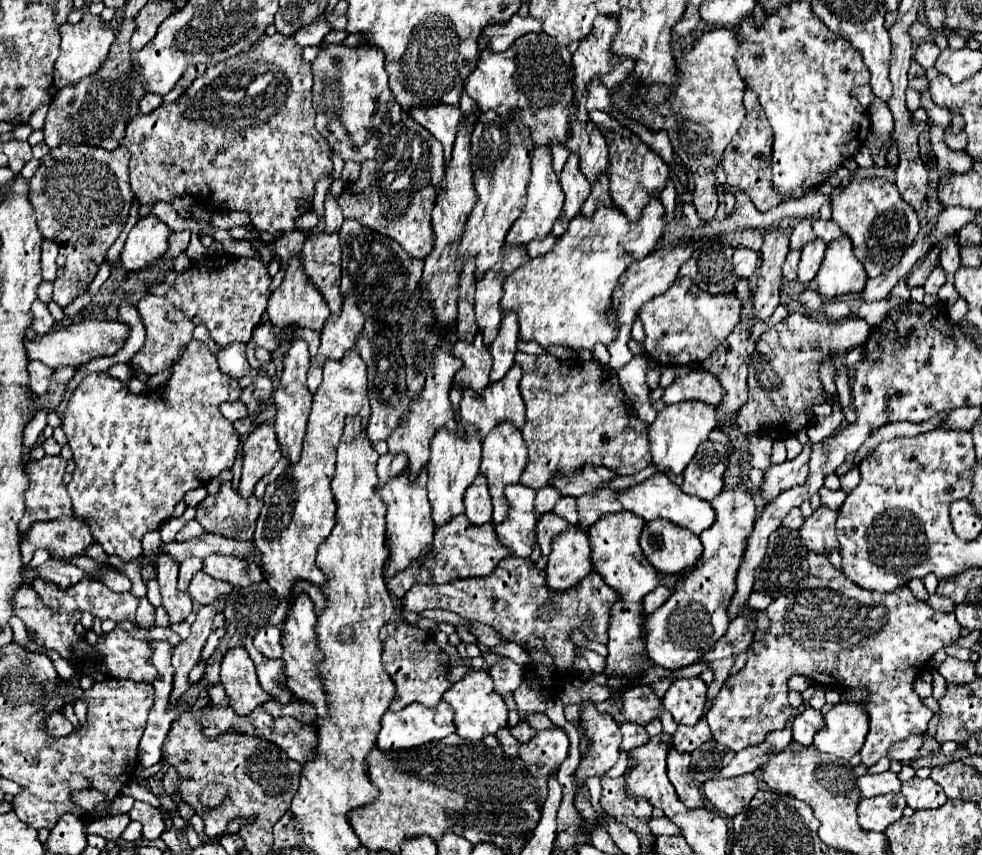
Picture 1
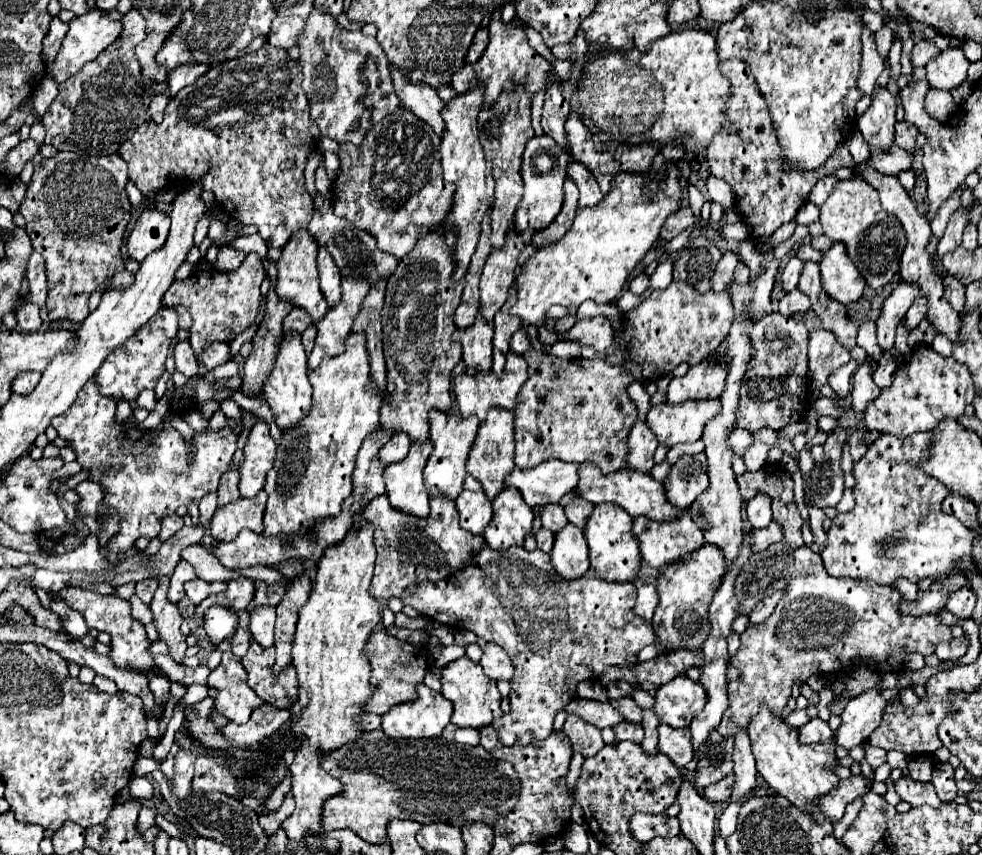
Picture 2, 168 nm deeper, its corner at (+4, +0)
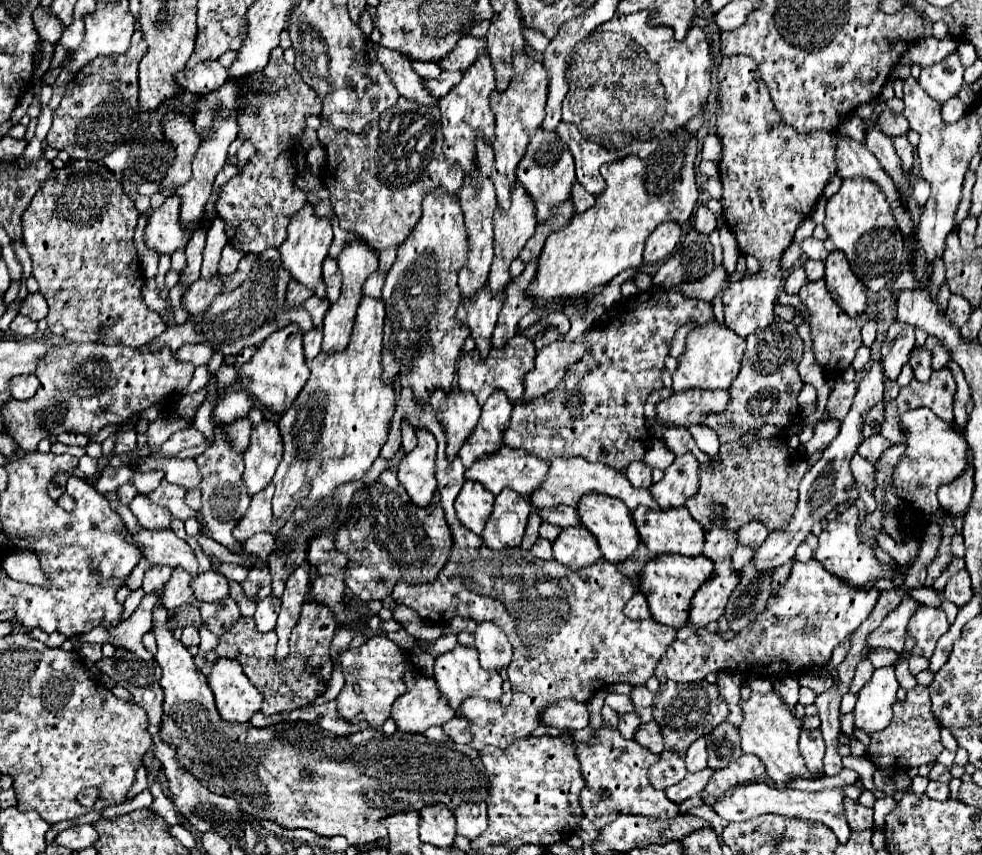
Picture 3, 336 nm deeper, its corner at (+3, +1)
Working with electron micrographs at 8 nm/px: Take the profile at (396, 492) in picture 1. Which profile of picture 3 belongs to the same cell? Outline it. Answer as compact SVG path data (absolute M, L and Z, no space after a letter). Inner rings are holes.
M416 429L416 437L418 445L402 459L398 479L418 507L428 507L436 491L436 439L428 429Z

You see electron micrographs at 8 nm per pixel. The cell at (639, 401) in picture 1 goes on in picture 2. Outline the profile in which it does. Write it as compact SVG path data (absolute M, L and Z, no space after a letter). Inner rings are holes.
M637 418L635 420L635 426L631 428L631 434L629 434L629 466L633 470L641 470L641 472L649 472L655 462L653 462L653 452L657 448L657 438L655 434L649 430L647 422Z

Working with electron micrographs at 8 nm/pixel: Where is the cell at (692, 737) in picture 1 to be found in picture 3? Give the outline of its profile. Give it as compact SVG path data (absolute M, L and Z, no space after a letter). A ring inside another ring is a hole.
M656 721L650 723L640 723L640 729L636 729L636 739L642 747L650 749L652 753L662 753L664 745L662 745L662 735L660 735L660 727Z

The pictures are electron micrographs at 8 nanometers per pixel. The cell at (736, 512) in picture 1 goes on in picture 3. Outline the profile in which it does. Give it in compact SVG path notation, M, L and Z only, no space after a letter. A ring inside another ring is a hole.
M672 555L672 557L656 557L648 561L640 573L640 591L644 593L650 605L652 617L658 623L670 625L676 629L686 625L692 595L712 575L712 569L714 569L714 563L704 555L698 555L698 557Z

